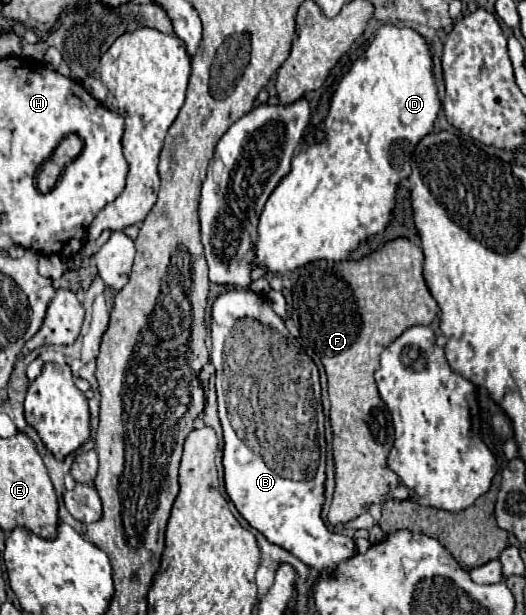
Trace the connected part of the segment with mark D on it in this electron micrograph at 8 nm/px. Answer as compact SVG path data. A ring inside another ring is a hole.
M384 24L366 54L358 58L340 80L324 120L326 138L292 158L292 172L270 194L258 224L256 266L268 266L272 274L290 272L314 260L348 260L372 236L382 234L394 212L400 180L410 178L410 158L418 142L432 132L440 110L438 86L432 74L428 42L412 28Z

